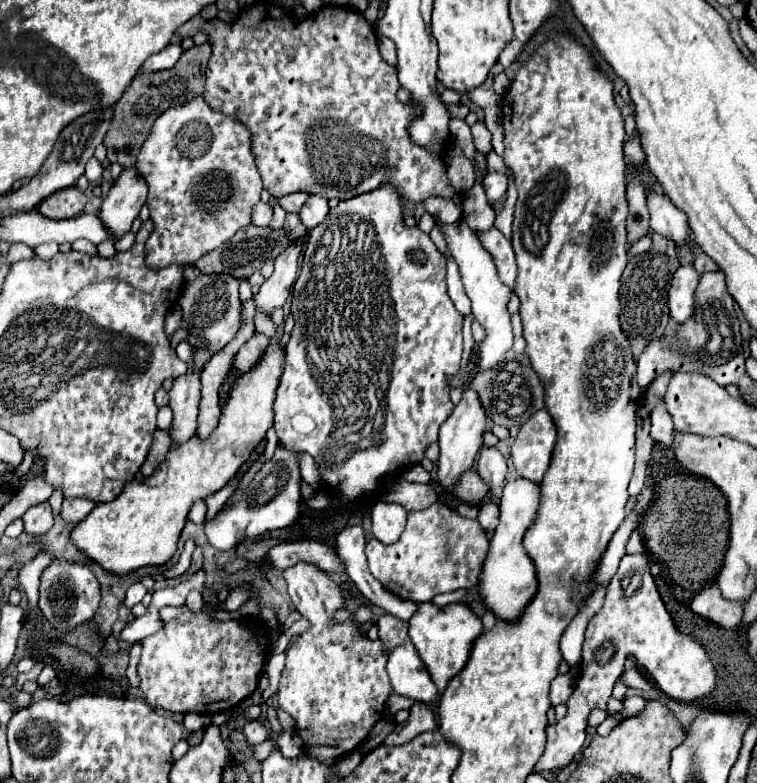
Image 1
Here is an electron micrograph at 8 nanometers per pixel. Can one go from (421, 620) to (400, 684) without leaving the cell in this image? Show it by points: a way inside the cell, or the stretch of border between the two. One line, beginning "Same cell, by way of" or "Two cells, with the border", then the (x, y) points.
Two cells, with the border (411, 640), (420, 659), (428, 668), (434, 683), (438, 686), (440, 693)

